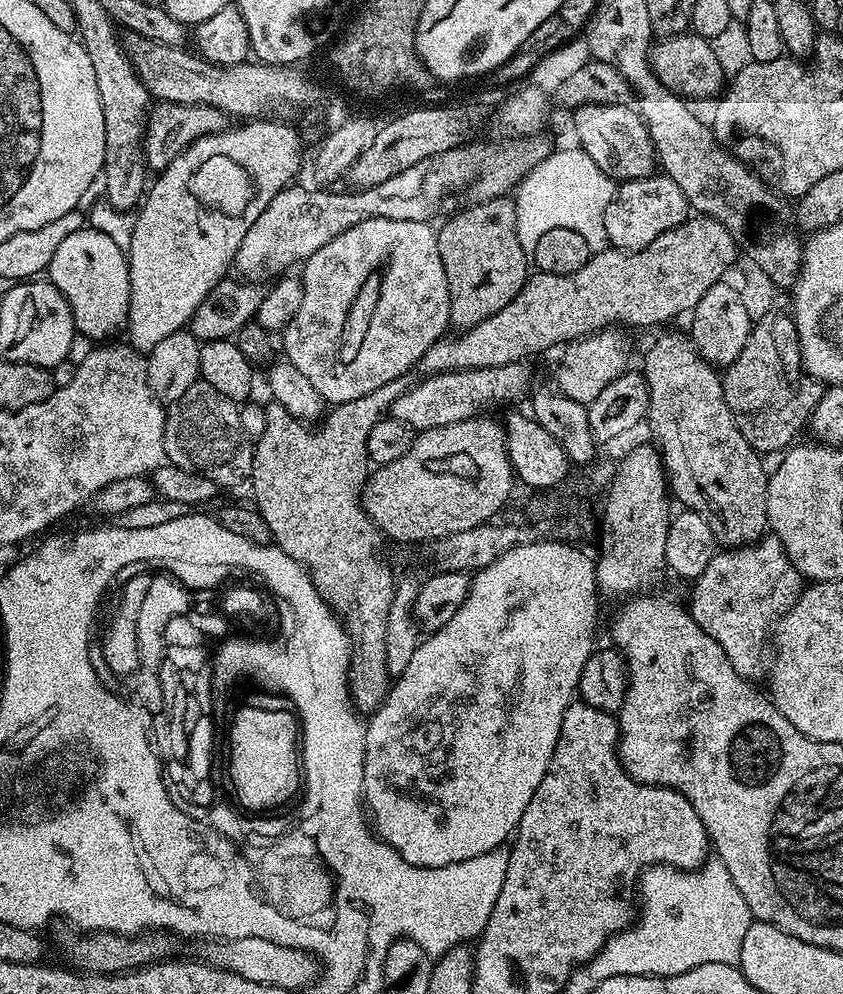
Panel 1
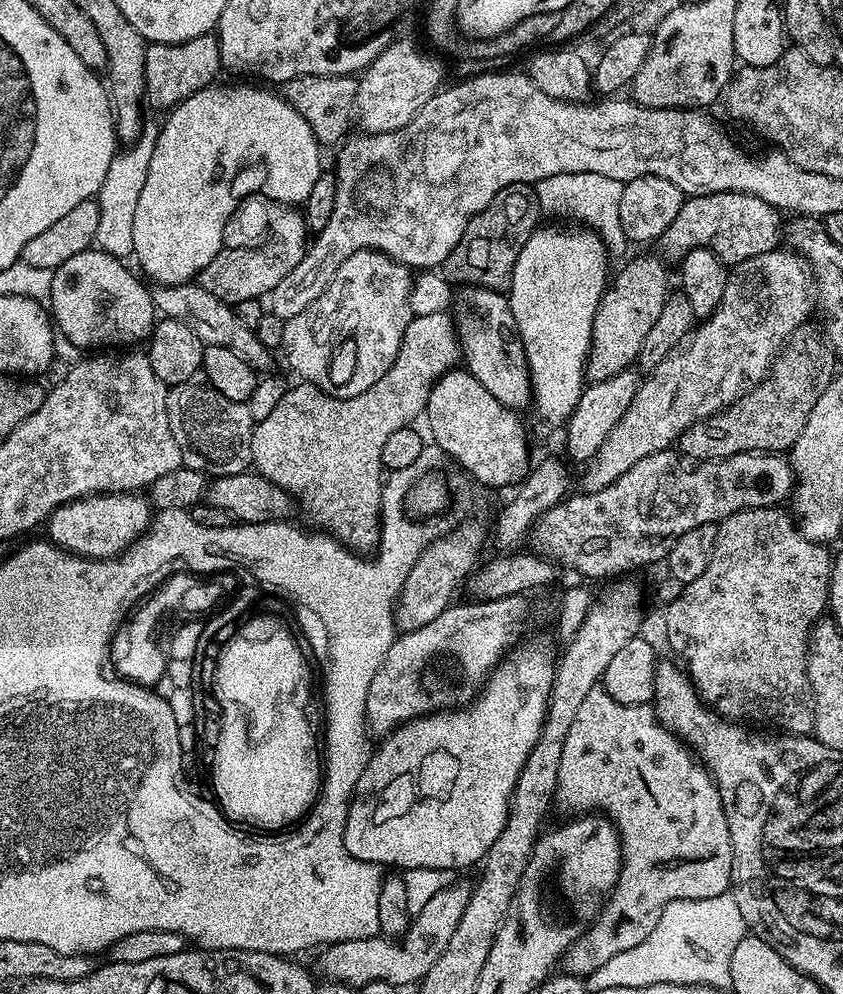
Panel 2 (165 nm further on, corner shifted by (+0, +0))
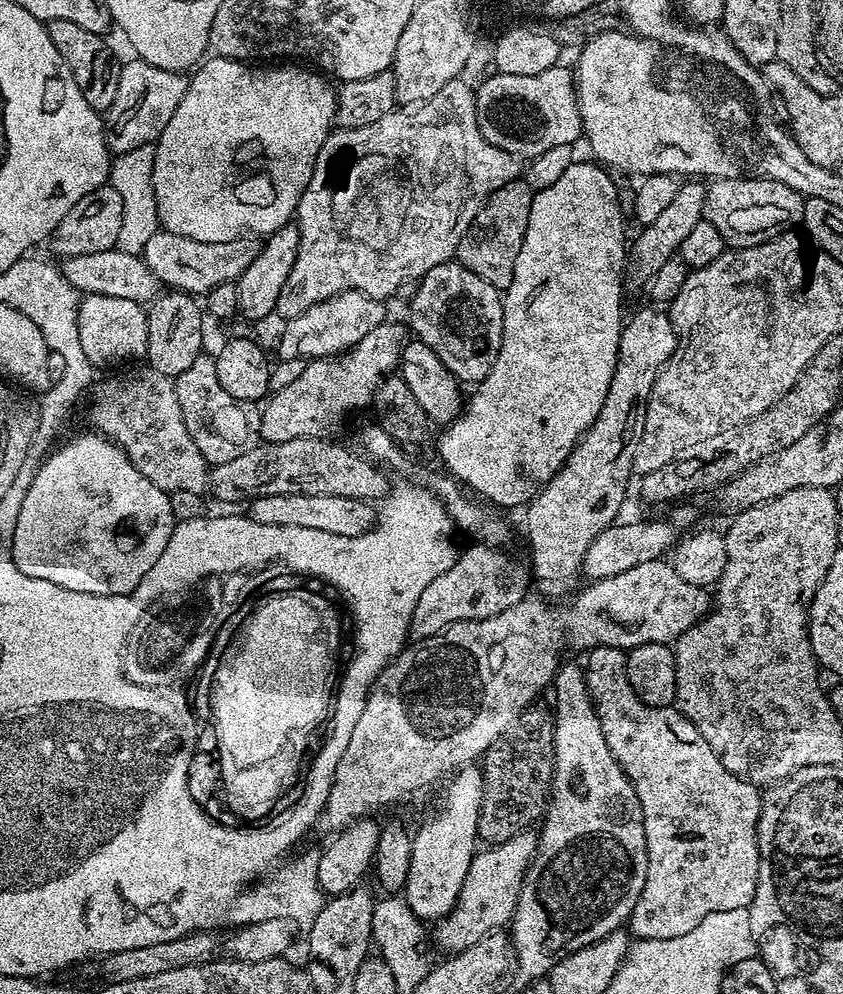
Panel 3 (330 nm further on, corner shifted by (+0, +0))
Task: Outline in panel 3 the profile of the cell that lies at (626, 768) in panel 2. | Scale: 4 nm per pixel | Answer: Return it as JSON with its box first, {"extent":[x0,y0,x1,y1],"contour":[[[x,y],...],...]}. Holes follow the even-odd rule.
{"extent":[584,648,762,940],"contour":[[[594,648],[587,653],[588,664],[584,680],[588,684],[588,693],[592,699],[592,705],[596,708],[596,717],[602,728],[602,734],[606,738],[606,746],[610,748],[610,754],[619,762],[622,770],[630,778],[634,790],[638,794],[638,802],[642,806],[644,815],[644,829],[646,830],[646,854],[648,865],[646,866],[646,886],[642,886],[642,894],[632,911],[630,921],[630,932],[636,940],[661,940],[662,938],[678,938],[682,934],[690,934],[702,918],[706,918],[715,912],[722,910],[738,910],[747,908],[754,898],[754,890],[758,886],[758,870],[760,869],[760,851],[758,850],[758,818],[760,817],[760,805],[762,803],[762,792],[757,785],[751,784],[748,780],[738,778],[722,766],[718,754],[710,750],[710,742],[698,734],[698,726],[690,722],[675,707],[655,708],[649,704],[643,704],[634,694],[630,686],[630,678],[626,678],[626,662],[628,657],[623,648]]]}

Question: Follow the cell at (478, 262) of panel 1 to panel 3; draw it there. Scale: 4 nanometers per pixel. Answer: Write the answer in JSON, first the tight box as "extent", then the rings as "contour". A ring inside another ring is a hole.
{"extent":[455,178,534,290],"contour":[[[517,178],[506,182],[478,210],[474,222],[462,234],[462,238],[456,247],[455,259],[466,270],[478,274],[478,278],[486,278],[490,286],[501,290],[507,290],[510,282],[514,282],[514,262],[518,262],[518,254],[522,251],[522,238],[526,238],[526,226],[530,222],[530,206],[534,188]]]}

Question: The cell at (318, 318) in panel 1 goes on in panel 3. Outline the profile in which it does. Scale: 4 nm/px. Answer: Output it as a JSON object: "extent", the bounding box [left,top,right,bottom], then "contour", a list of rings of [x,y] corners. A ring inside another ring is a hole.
{"extent":[279,292,385,360],"contour":[[[343,292],[326,302],[318,302],[318,306],[310,306],[306,314],[283,325],[279,359],[322,360],[335,358],[351,350],[385,319],[384,308],[380,304],[383,303],[377,297],[368,296],[364,292]]]}

